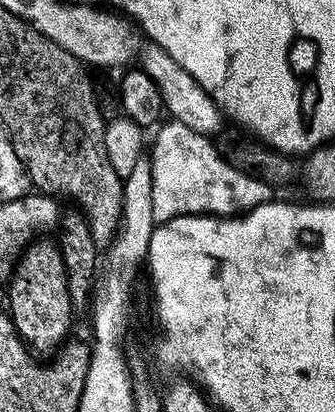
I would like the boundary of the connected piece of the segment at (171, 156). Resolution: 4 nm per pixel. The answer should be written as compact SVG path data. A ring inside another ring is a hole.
M173 119L167 120L158 131L158 138L152 141L148 153L152 167L152 215L155 222L195 215L232 217L271 200L271 186L260 183L260 179L252 179L252 175L244 175L244 171L236 171L236 167L229 165L216 145L210 142L213 140L207 134L192 131L192 127L184 127L184 123Z

